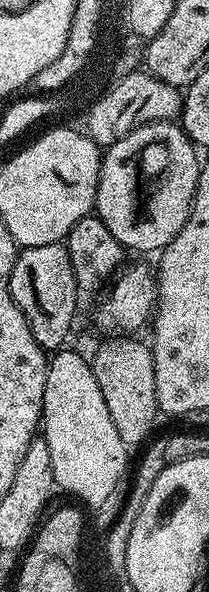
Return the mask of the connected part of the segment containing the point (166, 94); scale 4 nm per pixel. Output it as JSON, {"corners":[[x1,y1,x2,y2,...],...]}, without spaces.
{"corners":[[135,72,111,83,92,105,87,107,86,133,96,141,97,146,107,148,113,146,118,140,122,140,122,136,134,132,134,128,151,122,173,121,181,109,182,94,177,87,158,80,153,74]]}

